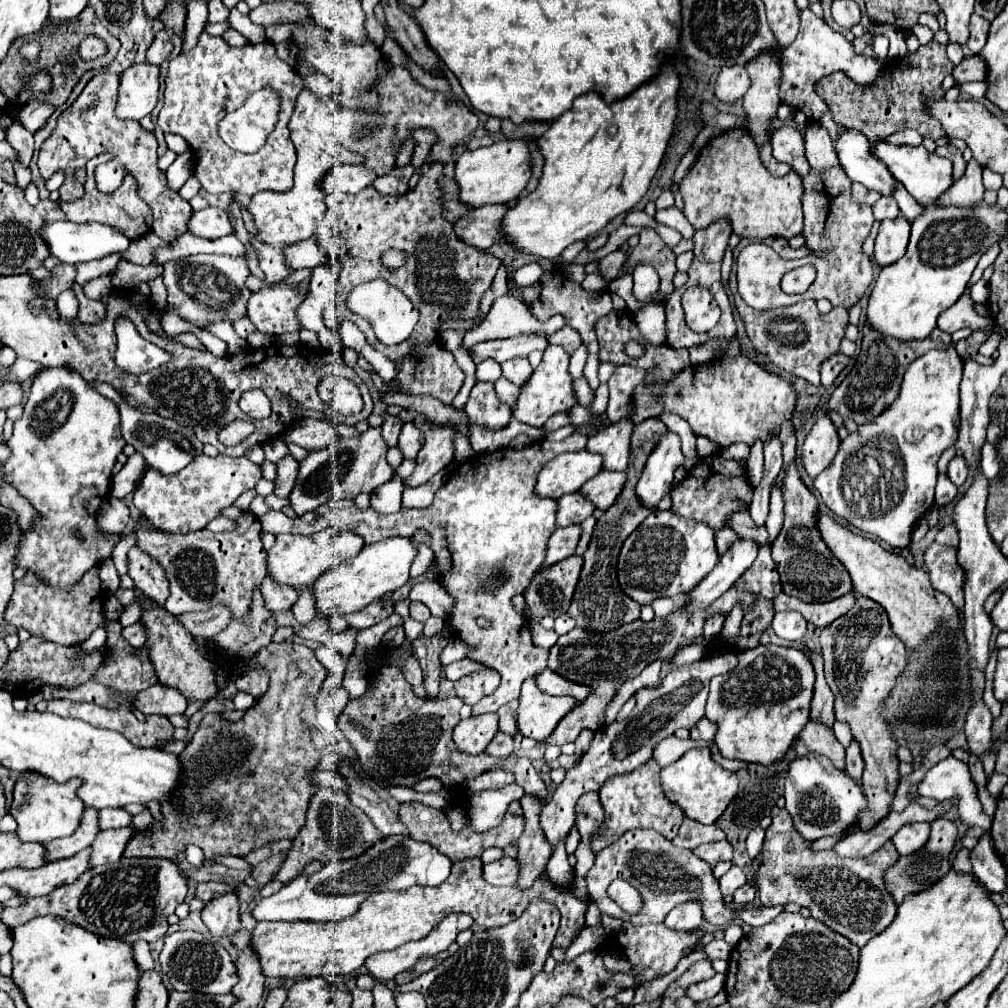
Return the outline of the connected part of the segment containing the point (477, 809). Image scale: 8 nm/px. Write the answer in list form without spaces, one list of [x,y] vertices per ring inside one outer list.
[[[508,784],[498,790],[482,790],[468,794],[468,816],[472,818],[472,828],[484,832],[502,822],[504,812],[512,800],[520,800],[524,790],[518,784]]]

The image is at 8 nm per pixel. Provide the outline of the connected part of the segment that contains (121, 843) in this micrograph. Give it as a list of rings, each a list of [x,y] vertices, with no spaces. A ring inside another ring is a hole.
[[[118,828],[118,830],[104,830],[96,836],[92,842],[92,866],[118,862],[124,854],[124,846],[128,844],[128,838],[132,838],[134,828]]]

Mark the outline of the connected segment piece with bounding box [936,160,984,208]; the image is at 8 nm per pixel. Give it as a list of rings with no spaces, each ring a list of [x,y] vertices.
[[[976,160],[968,162],[966,174],[954,182],[938,200],[938,206],[976,206],[982,202],[984,196],[984,186],[982,186],[982,166]]]

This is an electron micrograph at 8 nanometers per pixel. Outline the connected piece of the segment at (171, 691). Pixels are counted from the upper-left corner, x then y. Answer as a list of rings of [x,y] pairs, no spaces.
[[[154,684],[152,688],[148,688],[136,696],[134,706],[142,714],[160,714],[160,716],[168,718],[172,714],[182,714],[186,710],[188,702],[176,688],[168,688],[164,684]]]

